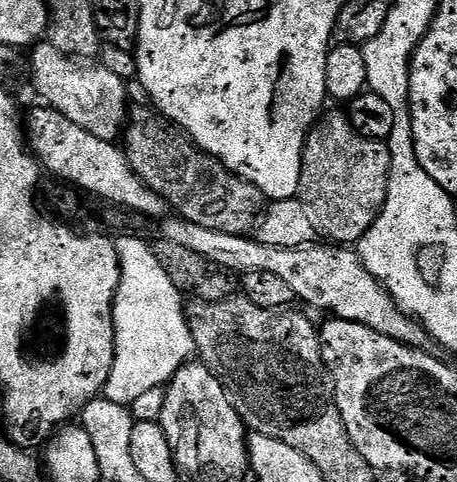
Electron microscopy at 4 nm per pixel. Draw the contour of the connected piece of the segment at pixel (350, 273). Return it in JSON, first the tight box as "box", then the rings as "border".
{"box":[161,217,429,349],"border":[[[178,217],[168,218],[167,221],[161,231],[162,238],[173,245],[185,245],[185,249],[205,257],[220,271],[234,273],[239,277],[249,273],[273,273],[273,277],[281,277],[288,283],[300,304],[308,303],[319,311],[331,311],[327,313],[336,319],[357,321],[369,329],[377,329],[377,333],[385,333],[385,337],[393,337],[393,341],[403,343],[406,347],[423,349],[428,346],[429,336],[423,324],[406,315],[395,304],[377,277],[369,273],[358,250],[350,246],[312,245],[297,249],[277,249],[277,245],[265,245],[250,234],[217,233],[217,229],[205,229],[205,225],[193,225],[193,221]]]}

